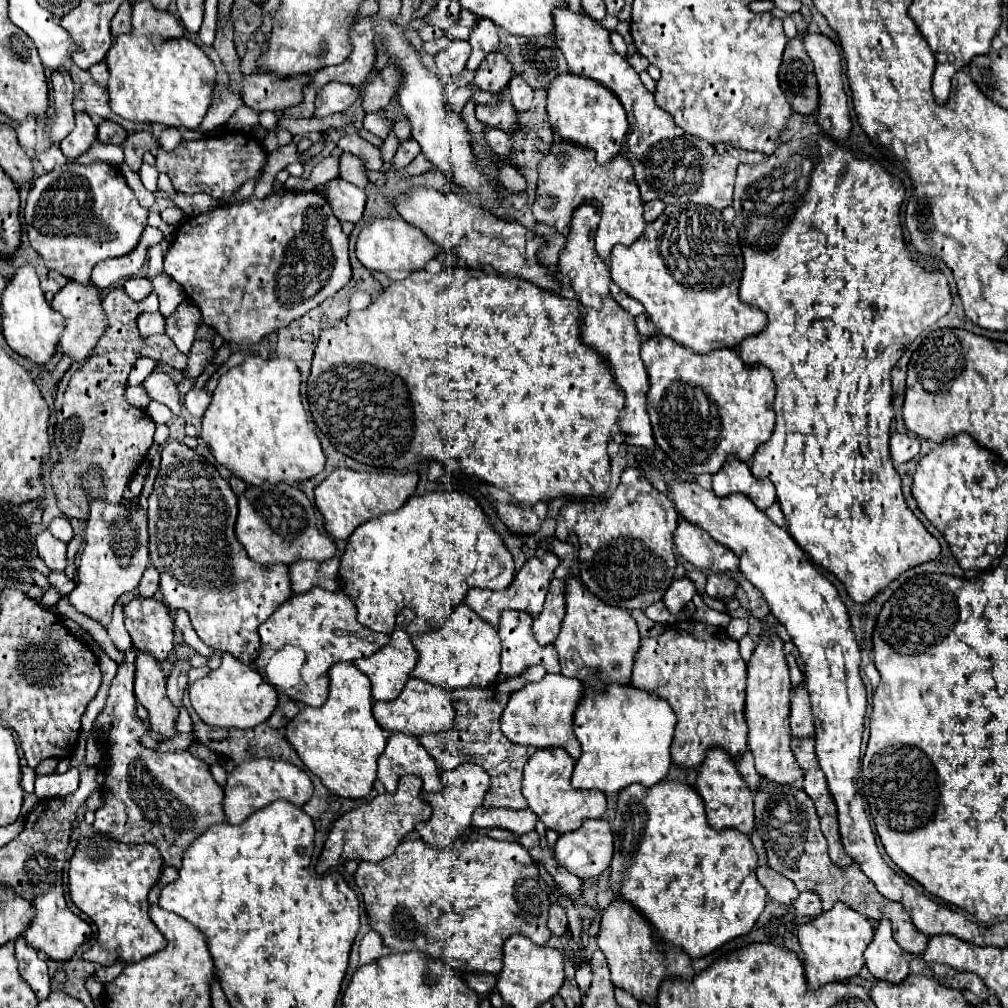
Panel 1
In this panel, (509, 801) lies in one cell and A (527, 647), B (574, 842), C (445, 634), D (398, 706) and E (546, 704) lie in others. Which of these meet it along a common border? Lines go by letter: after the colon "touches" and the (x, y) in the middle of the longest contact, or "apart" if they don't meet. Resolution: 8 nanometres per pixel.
A: touches (528, 667)
B: apart
C: touches (472, 688)
D: touches (452, 721)
E: touches (505, 707)

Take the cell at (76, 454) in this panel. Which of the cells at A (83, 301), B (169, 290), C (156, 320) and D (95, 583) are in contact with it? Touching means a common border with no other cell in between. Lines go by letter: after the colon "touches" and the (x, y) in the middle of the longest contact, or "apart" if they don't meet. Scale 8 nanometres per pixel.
A: touches (101, 336)
B: touches (157, 297)
C: touches (138, 327)
D: touches (100, 495)

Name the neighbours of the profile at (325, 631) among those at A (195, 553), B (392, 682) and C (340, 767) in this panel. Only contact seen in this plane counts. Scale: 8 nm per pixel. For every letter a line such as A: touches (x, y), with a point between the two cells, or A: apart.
A: touches (269, 617)
B: touches (375, 652)
C: touches (328, 684)

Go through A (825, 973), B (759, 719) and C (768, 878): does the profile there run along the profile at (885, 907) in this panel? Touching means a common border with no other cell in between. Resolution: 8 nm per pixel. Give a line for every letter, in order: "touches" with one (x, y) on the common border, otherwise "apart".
A: touches (851, 909)
B: touches (779, 784)
C: touches (785, 877)

